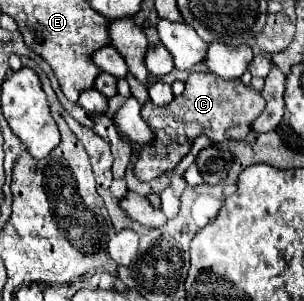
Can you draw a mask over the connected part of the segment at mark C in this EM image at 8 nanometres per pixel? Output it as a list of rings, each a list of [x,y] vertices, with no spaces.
[[[190,73],[184,93],[174,97],[168,105],[158,107],[148,101],[142,107],[142,119],[148,123],[148,127],[152,127],[154,139],[148,143],[148,147],[140,147],[134,153],[134,175],[144,183],[160,177],[190,153],[192,141],[198,135],[208,135],[214,139],[214,143],[222,143],[226,139],[244,139],[250,133],[252,121],[262,113],[262,109],[264,99],[252,85],[244,85],[240,79],[226,81],[210,73]]]

